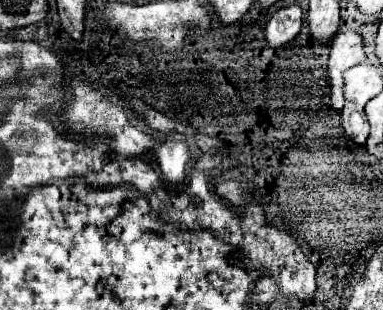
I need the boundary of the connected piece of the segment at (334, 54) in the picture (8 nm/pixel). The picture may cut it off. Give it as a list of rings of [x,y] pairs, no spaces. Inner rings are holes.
[[[352,29],[340,31],[330,49],[328,59],[328,77],[332,85],[332,107],[336,111],[344,105],[344,79],[342,73],[354,65],[358,65],[364,59],[364,39]]]

